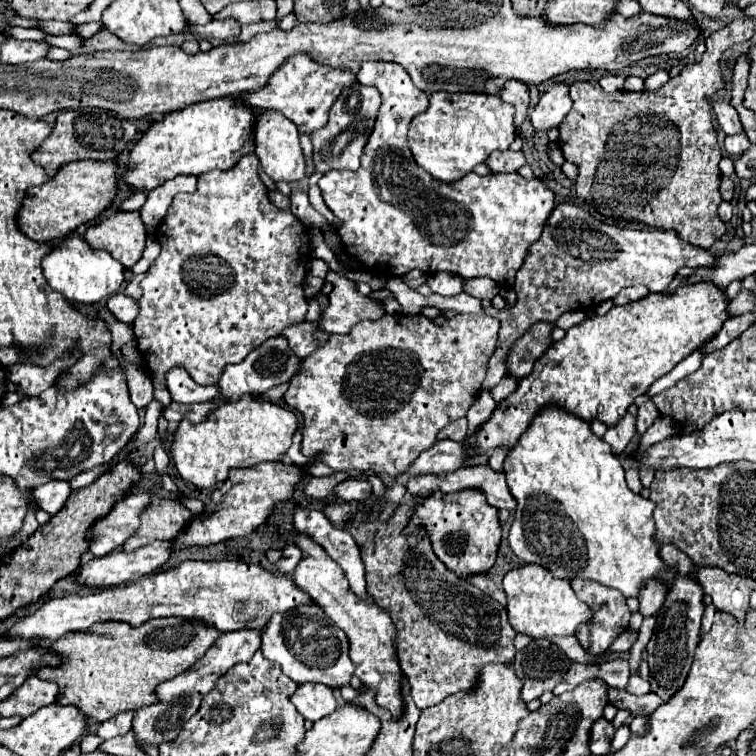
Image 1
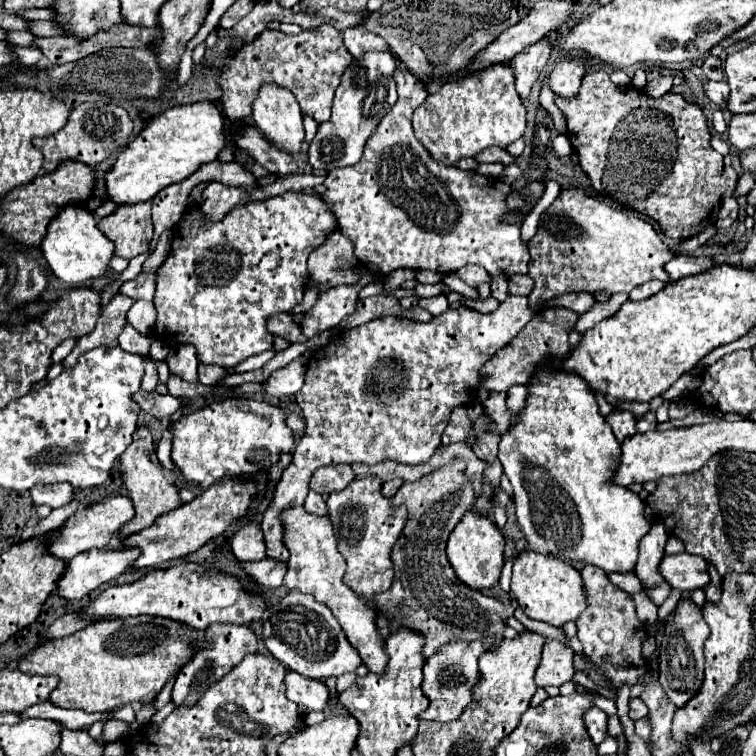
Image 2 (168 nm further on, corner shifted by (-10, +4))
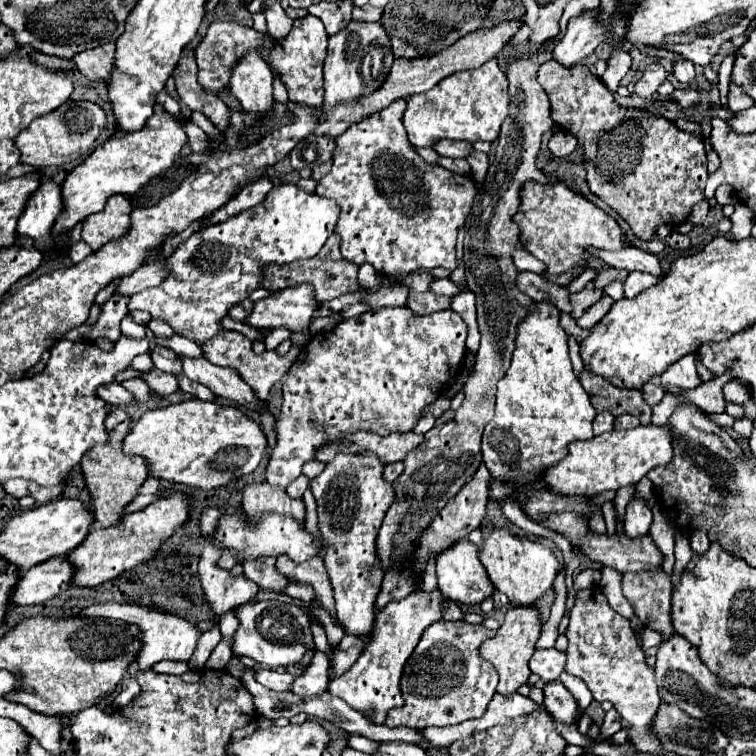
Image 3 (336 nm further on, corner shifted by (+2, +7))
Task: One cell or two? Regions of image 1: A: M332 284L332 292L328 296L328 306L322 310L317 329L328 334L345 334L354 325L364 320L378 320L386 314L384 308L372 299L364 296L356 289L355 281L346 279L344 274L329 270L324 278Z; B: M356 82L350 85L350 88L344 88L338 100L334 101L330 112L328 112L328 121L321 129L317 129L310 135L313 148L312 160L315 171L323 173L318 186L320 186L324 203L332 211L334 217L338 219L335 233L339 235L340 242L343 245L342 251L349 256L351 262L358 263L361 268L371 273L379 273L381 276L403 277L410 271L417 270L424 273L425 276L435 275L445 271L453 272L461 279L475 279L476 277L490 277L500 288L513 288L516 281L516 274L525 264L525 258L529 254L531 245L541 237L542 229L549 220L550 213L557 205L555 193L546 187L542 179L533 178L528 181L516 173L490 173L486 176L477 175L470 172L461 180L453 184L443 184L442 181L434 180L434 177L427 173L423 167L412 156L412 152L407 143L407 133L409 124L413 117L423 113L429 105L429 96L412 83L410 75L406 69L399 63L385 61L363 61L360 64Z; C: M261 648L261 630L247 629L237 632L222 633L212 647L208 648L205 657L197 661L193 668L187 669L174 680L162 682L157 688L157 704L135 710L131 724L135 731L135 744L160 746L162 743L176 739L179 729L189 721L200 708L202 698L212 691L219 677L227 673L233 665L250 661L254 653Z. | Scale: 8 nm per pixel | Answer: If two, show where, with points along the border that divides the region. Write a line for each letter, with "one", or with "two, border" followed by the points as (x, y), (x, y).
A: one
B: two, border (357, 80), (371, 84), (380, 95), (374, 126), (356, 170), (332, 169), (324, 174)
C: one

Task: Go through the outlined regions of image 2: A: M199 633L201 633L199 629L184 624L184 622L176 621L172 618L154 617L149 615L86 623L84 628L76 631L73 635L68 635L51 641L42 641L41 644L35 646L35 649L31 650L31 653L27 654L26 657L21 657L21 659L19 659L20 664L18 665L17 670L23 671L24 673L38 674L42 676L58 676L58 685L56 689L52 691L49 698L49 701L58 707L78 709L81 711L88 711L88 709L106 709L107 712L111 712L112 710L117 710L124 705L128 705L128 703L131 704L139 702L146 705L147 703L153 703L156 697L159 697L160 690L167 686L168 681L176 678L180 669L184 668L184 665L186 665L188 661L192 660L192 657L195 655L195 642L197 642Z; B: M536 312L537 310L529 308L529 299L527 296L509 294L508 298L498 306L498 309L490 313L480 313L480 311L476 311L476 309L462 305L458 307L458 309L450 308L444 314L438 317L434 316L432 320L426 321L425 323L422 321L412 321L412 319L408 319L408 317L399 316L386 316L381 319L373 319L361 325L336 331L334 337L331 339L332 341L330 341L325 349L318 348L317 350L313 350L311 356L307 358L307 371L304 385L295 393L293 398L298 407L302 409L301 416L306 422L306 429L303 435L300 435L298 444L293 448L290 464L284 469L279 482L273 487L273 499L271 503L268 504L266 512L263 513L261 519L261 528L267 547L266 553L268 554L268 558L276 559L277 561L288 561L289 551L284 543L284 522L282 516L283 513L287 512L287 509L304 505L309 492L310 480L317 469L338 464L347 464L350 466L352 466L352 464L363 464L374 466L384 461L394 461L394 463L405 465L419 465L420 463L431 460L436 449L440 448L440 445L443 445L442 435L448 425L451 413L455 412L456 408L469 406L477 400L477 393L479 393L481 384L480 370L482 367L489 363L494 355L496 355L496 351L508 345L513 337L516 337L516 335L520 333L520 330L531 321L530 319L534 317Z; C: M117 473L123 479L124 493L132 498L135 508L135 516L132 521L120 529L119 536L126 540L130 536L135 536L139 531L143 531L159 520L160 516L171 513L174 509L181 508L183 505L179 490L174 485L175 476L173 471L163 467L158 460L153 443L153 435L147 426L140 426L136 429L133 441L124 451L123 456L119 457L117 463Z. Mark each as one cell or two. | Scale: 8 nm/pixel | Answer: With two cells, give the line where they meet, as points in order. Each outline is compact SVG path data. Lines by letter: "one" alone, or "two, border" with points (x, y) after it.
A: one
B: one
C: one

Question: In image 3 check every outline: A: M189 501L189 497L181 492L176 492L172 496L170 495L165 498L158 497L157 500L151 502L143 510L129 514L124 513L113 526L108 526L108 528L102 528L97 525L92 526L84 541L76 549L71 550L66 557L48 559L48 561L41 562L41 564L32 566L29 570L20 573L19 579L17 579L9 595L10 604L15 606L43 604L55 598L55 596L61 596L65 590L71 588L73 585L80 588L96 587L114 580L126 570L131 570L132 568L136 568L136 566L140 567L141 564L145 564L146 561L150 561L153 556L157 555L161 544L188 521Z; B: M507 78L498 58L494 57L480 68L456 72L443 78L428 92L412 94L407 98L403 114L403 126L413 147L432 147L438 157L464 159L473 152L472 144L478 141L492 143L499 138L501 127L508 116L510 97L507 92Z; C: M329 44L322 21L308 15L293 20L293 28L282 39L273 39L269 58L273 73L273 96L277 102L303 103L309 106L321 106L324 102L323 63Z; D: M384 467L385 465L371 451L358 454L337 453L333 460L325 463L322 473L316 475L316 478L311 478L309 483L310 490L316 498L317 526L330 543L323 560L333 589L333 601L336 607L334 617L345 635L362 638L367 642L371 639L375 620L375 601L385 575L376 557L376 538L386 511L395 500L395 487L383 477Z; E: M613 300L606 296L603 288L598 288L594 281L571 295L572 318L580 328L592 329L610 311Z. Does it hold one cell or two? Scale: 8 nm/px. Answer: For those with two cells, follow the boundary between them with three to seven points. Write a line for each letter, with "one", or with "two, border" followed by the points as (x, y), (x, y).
A: two, border (64, 557), (73, 567), (72, 585)
B: two, border (472, 143), (464, 140), (442, 138), (430, 146)
C: two, border (274, 72), (279, 76), (289, 98)
D: one
E: two, border (605, 295), (590, 305), (576, 319)

